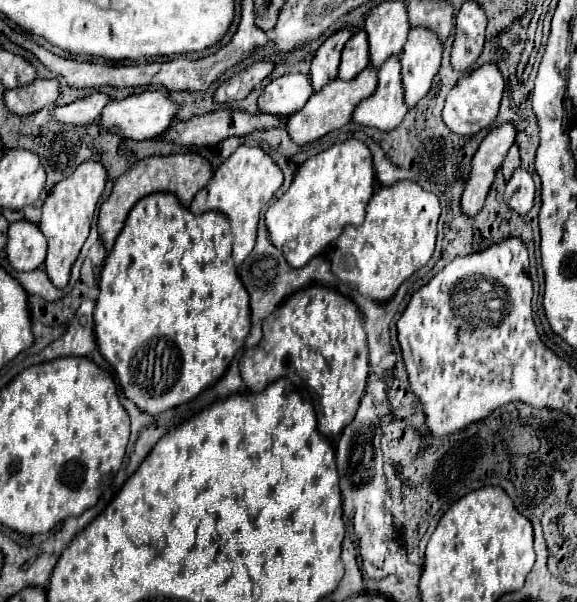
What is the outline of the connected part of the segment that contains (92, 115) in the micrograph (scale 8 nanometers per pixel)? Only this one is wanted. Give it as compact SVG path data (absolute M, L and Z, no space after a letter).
M94 92L86 98L66 104L66 106L56 106L50 116L52 116L52 120L58 120L62 124L76 124L76 126L90 124L90 122L96 122L96 118L100 116L100 112L108 100L110 100L110 96L106 96L102 92Z

